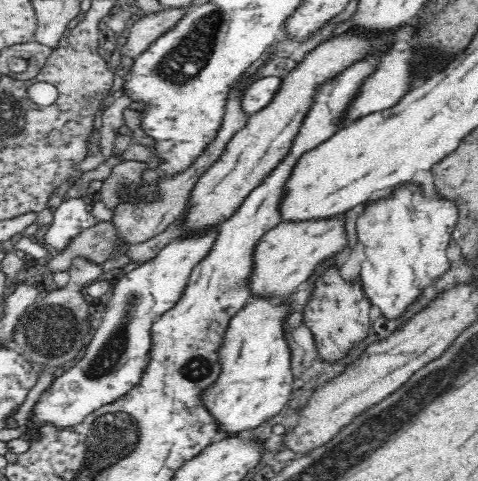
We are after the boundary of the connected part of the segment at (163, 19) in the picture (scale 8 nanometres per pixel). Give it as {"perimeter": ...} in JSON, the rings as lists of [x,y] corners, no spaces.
{"perimeter":[[[165,7],[143,15],[129,29],[129,35],[123,44],[123,54],[130,58],[137,57],[146,50],[158,37],[171,30],[189,11],[189,7]]]}

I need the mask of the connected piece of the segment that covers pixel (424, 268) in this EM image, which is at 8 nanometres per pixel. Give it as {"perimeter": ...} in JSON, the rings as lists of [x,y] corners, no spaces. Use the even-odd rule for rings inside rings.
{"perimeter":[[[403,183],[388,196],[368,203],[357,216],[356,232],[358,240],[363,244],[363,261],[359,270],[359,278],[370,304],[376,304],[388,319],[404,312],[420,291],[438,275],[448,270],[449,260],[446,257],[446,246],[450,242],[452,228],[456,226],[458,206],[452,200],[446,200],[440,194],[426,195],[420,183]]]}

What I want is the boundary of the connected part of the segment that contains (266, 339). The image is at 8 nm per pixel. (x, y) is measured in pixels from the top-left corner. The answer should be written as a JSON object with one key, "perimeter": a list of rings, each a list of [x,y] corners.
{"perimeter":[[[254,298],[230,319],[217,350],[220,376],[200,394],[200,403],[209,412],[222,438],[238,437],[244,431],[250,432],[262,427],[264,422],[272,421],[274,416],[280,414],[286,402],[289,402],[294,386],[291,372],[294,363],[289,360],[289,346],[282,331],[282,319],[286,313],[287,308],[282,301]]]}

